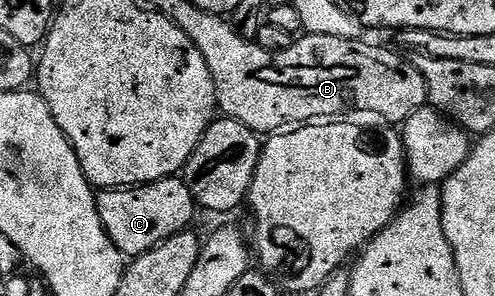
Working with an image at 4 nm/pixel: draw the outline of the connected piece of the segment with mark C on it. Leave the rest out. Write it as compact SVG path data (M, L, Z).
M178 176L154 181L152 185L137 185L125 189L104 189L95 198L101 223L123 253L124 258L134 259L156 249L162 241L184 232L197 214L197 206L186 180Z

